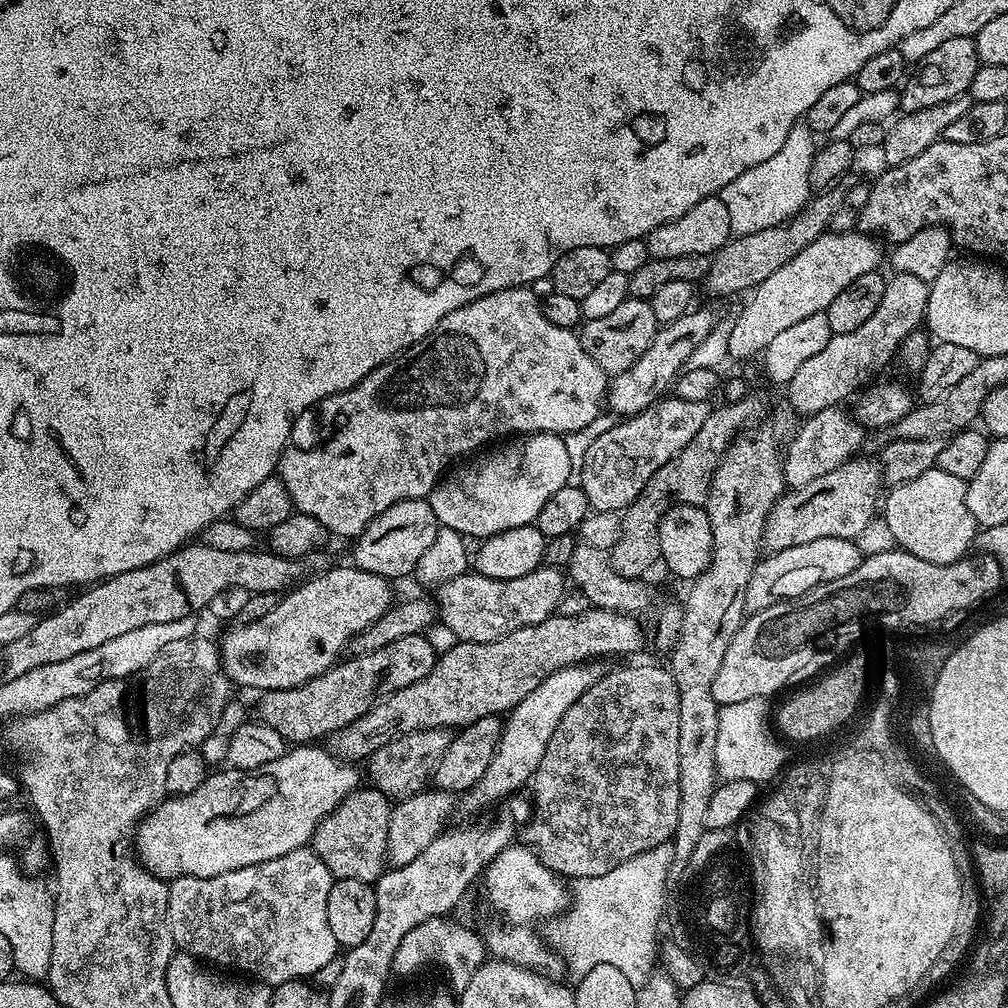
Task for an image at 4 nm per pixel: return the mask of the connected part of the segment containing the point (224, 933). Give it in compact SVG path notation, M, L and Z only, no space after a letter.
M308 846L282 858L246 866L242 870L230 870L230 874L218 874L214 878L183 876L168 884L170 934L181 953L195 956L201 962L207 961L217 969L243 974L262 984L275 986L312 978L308 976L322 971L338 953L328 917L333 883L331 870Z

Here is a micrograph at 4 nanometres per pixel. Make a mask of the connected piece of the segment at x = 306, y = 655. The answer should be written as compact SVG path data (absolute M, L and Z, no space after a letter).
M332 566L319 576L306 580L287 594L281 595L280 604L274 606L274 610L270 610L266 618L258 618L258 622L240 624L233 632L225 634L224 641L219 641L218 644L224 675L233 685L260 688L261 693L290 690L318 678L345 655L352 639L359 632L365 632L368 627L378 622L378 618L382 618L382 614L392 608L392 584L393 581L387 576L370 574L355 566Z

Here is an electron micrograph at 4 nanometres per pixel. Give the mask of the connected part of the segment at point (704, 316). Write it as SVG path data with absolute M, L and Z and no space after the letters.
M698 308L689 310L685 316L678 318L678 322L657 327L654 342L648 347L646 354L642 354L642 358L638 358L638 362L634 362L630 370L611 377L606 404L617 417L627 418L646 410L667 393L664 392L667 388L669 391L673 387L676 377L684 371L684 363L690 358L690 354L702 342L706 342L706 336L718 324L714 309Z

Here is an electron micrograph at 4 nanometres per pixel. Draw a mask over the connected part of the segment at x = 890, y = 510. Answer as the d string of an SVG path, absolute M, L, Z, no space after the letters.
M937 467L918 474L914 482L895 485L889 491L892 493L889 496L887 493L882 500L882 519L890 526L893 541L903 551L926 562L953 564L955 560L965 559L978 531L974 514L970 514L970 506L966 506L967 489L965 480Z

